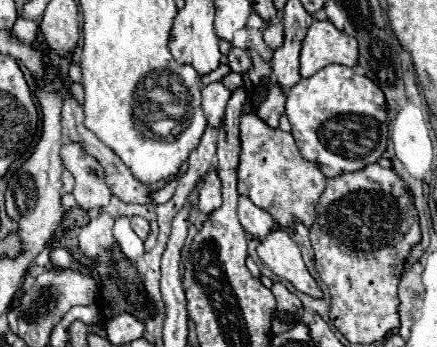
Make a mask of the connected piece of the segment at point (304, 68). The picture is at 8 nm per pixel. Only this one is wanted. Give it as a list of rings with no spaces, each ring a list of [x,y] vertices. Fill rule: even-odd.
[[[314,21],[308,29],[308,35],[302,43],[302,53],[300,53],[300,75],[302,77],[312,77],[324,67],[324,61],[338,61],[340,65],[354,67],[358,61],[358,43],[354,37],[338,31],[330,21]]]

